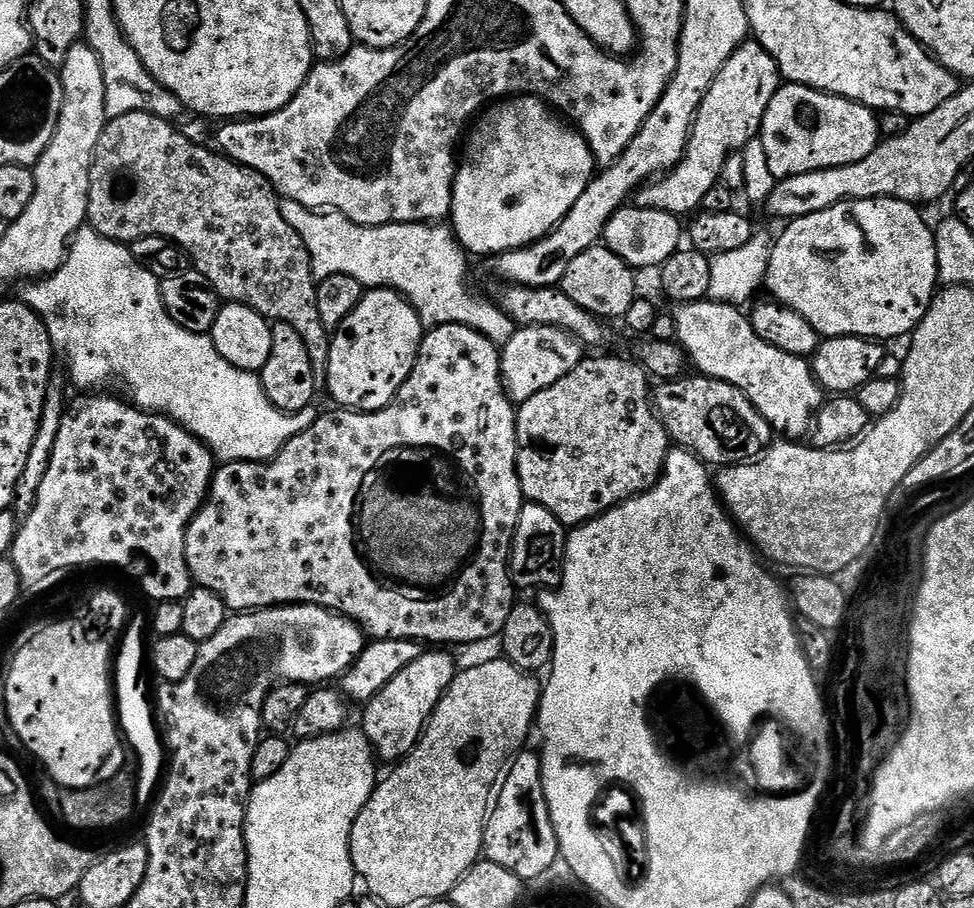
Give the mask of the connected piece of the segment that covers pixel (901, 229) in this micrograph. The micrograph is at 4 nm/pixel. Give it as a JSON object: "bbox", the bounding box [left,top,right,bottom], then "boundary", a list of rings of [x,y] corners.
{"bbox":[766,197,938,342],"boundary":[[[878,197],[875,200],[848,200],[840,204],[830,206],[818,214],[803,216],[791,221],[788,228],[780,237],[775,237],[772,245],[772,257],[768,267],[768,278],[766,281],[766,292],[771,299],[779,304],[790,306],[802,314],[814,326],[814,330],[820,333],[821,337],[830,336],[861,336],[864,340],[874,340],[877,342],[889,342],[895,336],[907,337],[915,332],[916,327],[922,322],[922,318],[927,314],[928,308],[932,304],[932,298],[938,291],[938,277],[936,275],[936,238],[933,229],[928,228],[926,221],[920,217],[921,210],[915,203],[893,200],[890,197]]]}

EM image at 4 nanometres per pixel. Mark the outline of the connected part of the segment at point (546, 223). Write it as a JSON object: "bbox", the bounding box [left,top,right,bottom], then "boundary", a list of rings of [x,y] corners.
{"bbox":[450,96,597,257],"boundary":[[[537,96],[505,98],[493,103],[467,133],[452,187],[450,227],[465,253],[473,257],[491,257],[493,254],[513,252],[516,248],[526,248],[549,236],[560,225],[562,218],[570,214],[574,202],[582,198],[592,183],[597,168],[584,135],[561,119],[544,101]]]}

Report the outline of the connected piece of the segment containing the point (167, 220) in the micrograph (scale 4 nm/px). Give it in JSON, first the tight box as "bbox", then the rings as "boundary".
{"bbox":[87,112,332,373],"boundary":[[[131,112],[130,114],[113,116],[109,119],[104,126],[100,145],[96,147],[96,158],[92,162],[92,185],[88,191],[87,223],[98,234],[102,234],[111,240],[119,240],[125,246],[131,245],[133,240],[141,240],[151,236],[161,236],[167,240],[173,240],[174,243],[180,245],[192,257],[195,271],[201,272],[212,283],[214,290],[220,295],[221,301],[245,304],[258,314],[262,314],[264,319],[269,322],[294,326],[294,330],[298,330],[302,342],[306,342],[306,350],[310,350],[310,362],[316,367],[317,373],[327,373],[332,336],[330,335],[330,330],[326,326],[322,326],[322,318],[318,314],[318,294],[316,293],[318,281],[316,275],[312,273],[310,254],[306,250],[302,238],[298,238],[294,226],[290,226],[290,222],[286,222],[286,218],[282,218],[282,210],[280,209],[281,197],[276,189],[273,188],[271,182],[262,174],[258,174],[249,168],[244,168],[240,164],[235,164],[235,162],[229,160],[227,156],[219,151],[213,150],[211,152],[210,149],[203,148],[200,144],[195,144],[190,137],[183,136],[176,127],[175,123],[158,118],[154,114],[146,114],[145,112]]]}

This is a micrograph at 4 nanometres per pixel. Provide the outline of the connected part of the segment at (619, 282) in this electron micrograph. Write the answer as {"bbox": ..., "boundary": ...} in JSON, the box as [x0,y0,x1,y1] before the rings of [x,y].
{"bbox":[559,246,638,321],"boundary":[[[597,246],[590,250],[582,250],[570,266],[566,266],[566,274],[560,279],[559,289],[564,292],[582,310],[601,318],[607,318],[609,321],[619,321],[630,310],[630,302],[638,298],[636,292],[637,273],[618,254],[614,254],[609,248]]]}

